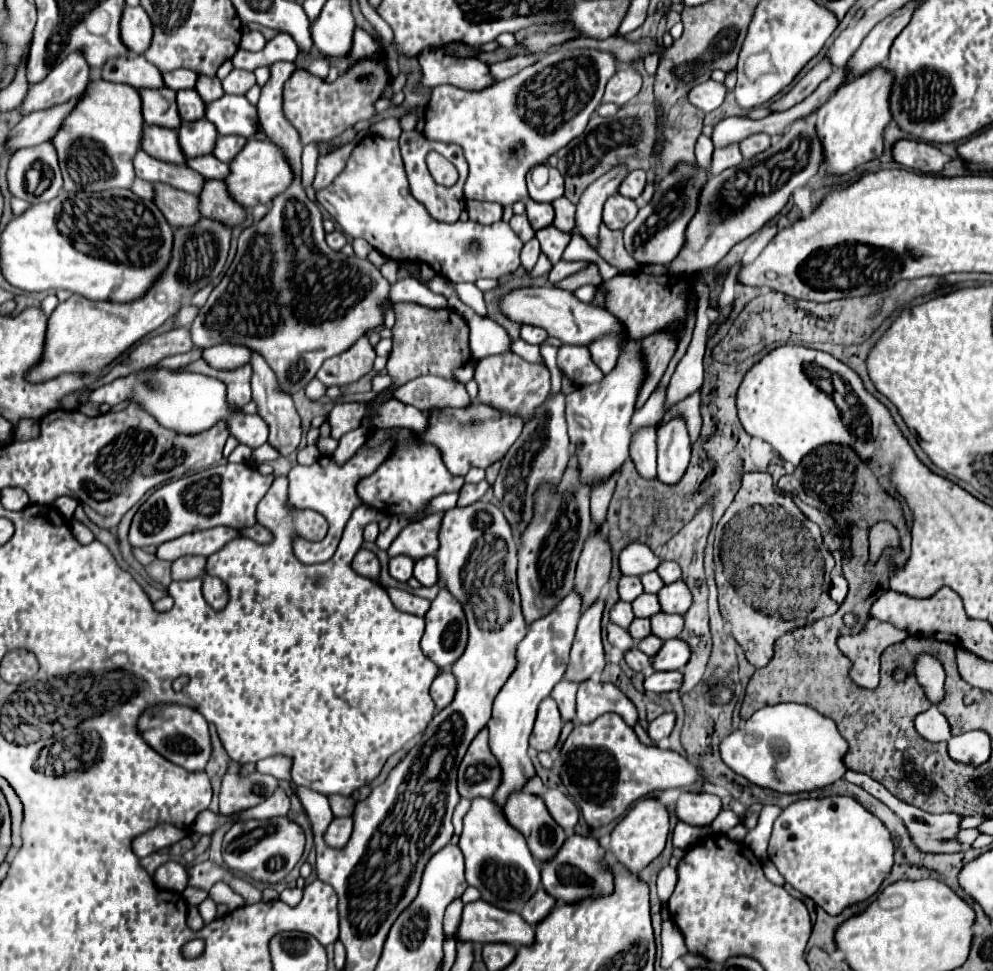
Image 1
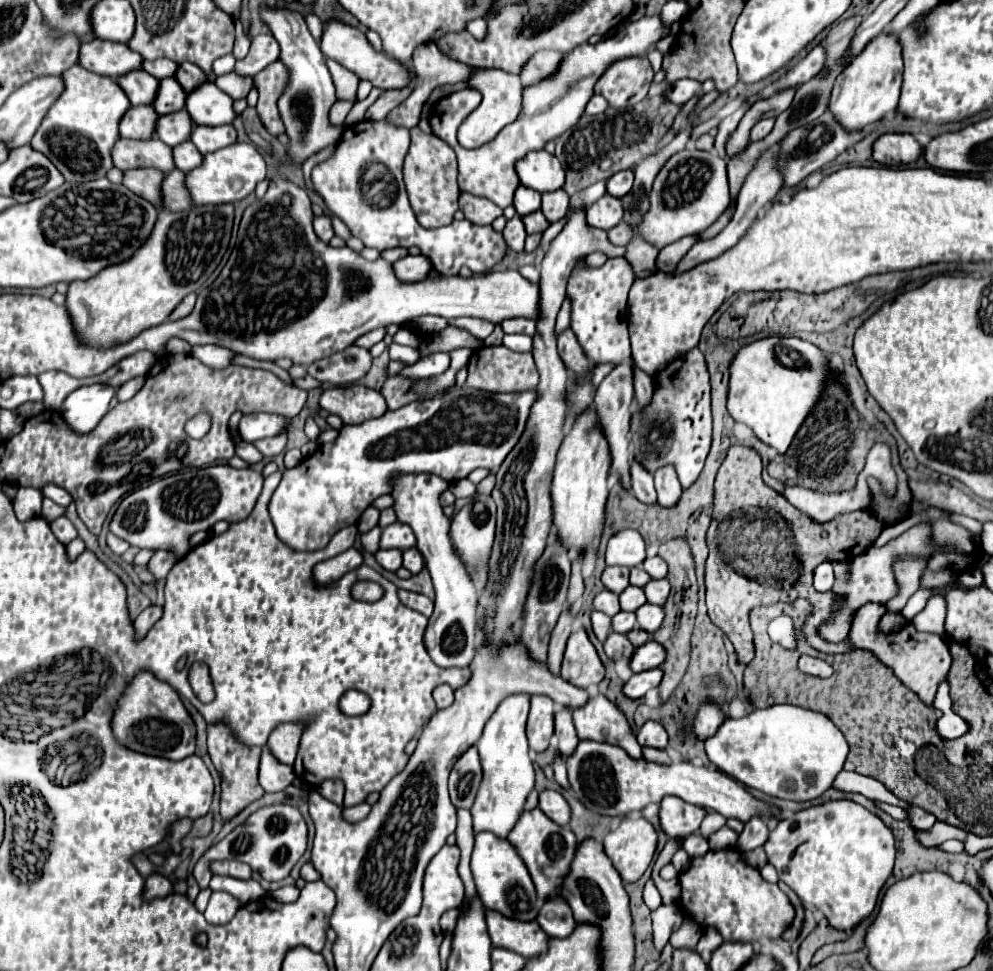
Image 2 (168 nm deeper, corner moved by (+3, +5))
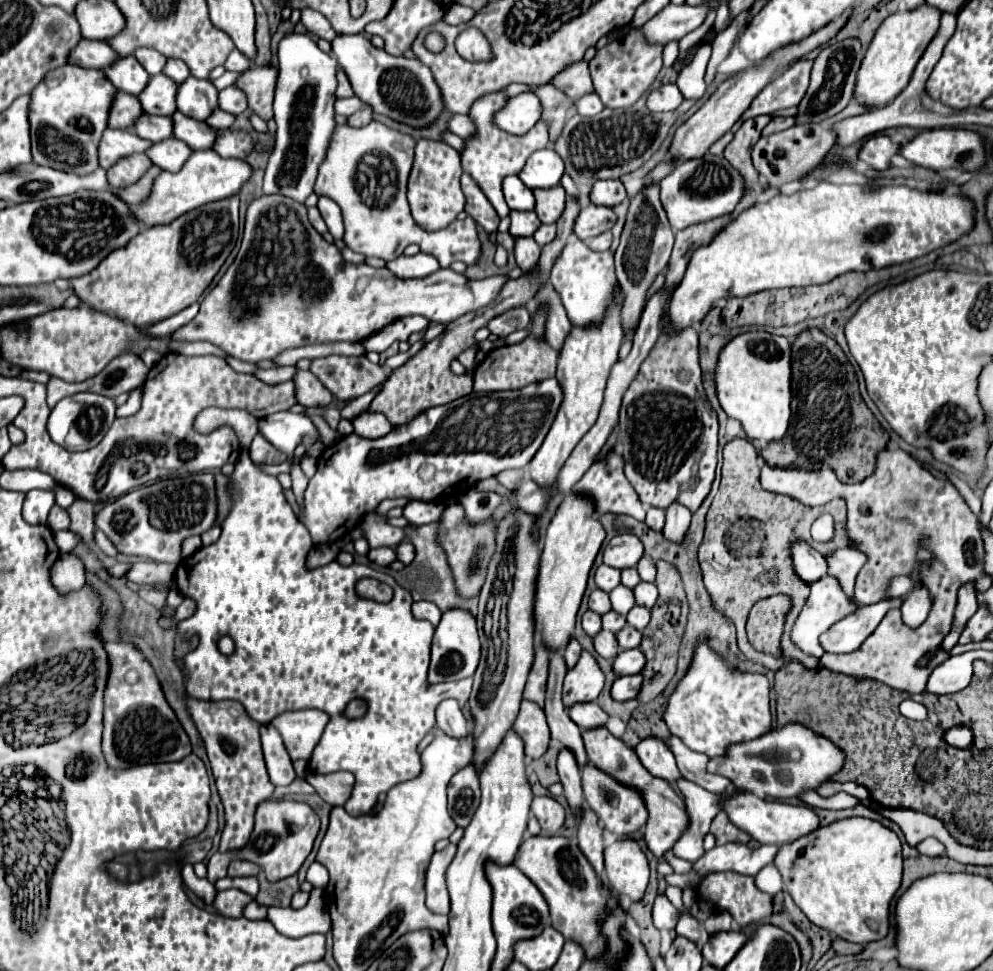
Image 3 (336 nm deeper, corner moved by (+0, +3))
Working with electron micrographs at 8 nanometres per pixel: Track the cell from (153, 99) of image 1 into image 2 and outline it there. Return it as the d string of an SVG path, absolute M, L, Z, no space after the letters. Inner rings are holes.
M132 70L130 74L124 74L122 78L116 78L118 86L126 92L132 106L152 106L158 90L158 80L150 78L144 70Z

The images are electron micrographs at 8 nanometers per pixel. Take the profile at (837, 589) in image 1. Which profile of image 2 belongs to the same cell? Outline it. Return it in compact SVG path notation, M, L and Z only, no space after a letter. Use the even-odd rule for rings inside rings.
M822 562L820 566L816 566L814 570L814 588L818 592L826 592L830 590L834 584L834 570L830 562Z

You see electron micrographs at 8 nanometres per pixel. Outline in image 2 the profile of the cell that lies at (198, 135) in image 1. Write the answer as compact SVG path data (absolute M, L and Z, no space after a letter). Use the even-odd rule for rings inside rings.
M180 110L180 112L174 112L174 114L166 114L166 116L160 116L156 120L156 130L154 134L166 142L170 148L190 140L190 130L194 128L194 122L190 120L190 116L186 114L186 110Z

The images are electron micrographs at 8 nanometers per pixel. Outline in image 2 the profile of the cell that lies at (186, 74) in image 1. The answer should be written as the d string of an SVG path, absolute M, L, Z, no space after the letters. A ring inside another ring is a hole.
M156 58L156 60L144 60L142 62L142 70L146 70L148 74L152 74L158 80L174 76L176 68L178 68L178 64L168 60L168 58Z

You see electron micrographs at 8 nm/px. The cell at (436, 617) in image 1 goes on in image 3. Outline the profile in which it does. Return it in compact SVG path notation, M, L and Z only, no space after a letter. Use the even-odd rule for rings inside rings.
M465 608L445 610L441 616L441 622L435 628L435 636L433 636L429 682L437 684L437 682L451 682L451 680L473 676L479 664L479 656L481 656L481 646L479 646L475 616Z

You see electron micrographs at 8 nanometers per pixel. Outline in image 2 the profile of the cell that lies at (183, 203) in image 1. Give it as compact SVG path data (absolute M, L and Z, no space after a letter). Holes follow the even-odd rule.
M134 168L134 170L124 170L124 180L122 184L132 190L134 194L146 198L148 202L156 204L158 202L158 188L162 184L162 172L152 170L152 168Z

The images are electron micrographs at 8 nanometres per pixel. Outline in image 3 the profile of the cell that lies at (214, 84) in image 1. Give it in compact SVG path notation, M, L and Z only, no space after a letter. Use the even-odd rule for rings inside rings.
M167 60L167 66L165 66L165 72L163 72L165 76L169 76L173 82L177 82L177 84L183 84L189 76L191 76L191 72L189 72L189 68L187 68L187 64L183 62L183 60Z

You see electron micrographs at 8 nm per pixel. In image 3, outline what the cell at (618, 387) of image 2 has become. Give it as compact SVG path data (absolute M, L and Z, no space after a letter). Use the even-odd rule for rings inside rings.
M611 448L603 458L595 460L591 464L591 468L577 482L577 486L573 486L573 492L589 492L589 496L593 496L593 500L597 500L597 512L599 514L615 512L615 514L629 514L637 520L645 520L645 506L641 504L635 488L631 488L623 470L625 470L623 456L615 448Z

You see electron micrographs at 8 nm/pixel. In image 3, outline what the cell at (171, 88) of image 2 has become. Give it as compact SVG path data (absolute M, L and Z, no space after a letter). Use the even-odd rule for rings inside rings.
M165 74L153 76L149 80L149 86L145 92L141 92L139 102L145 110L145 114L155 114L155 116L173 116L177 110L175 100L177 100L177 84L169 80Z

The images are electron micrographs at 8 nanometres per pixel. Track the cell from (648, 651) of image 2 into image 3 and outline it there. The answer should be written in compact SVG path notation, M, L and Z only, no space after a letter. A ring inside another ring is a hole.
M621 650L619 656L613 662L613 670L617 676L627 676L627 674L639 674L645 668L645 654L637 650Z

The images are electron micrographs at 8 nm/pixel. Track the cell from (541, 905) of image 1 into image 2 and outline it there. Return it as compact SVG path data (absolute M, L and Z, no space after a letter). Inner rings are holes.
M562 898L546 900L544 906L540 908L536 922L542 926L542 930L546 930L546 934L554 938L568 938L576 928L572 910Z

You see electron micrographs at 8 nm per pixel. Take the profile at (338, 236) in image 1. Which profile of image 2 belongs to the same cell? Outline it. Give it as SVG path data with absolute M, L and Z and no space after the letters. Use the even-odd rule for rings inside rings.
M326 214L322 216L314 216L314 230L316 234L324 240L324 242L330 242L330 238L334 236L334 230L332 230L332 222Z

